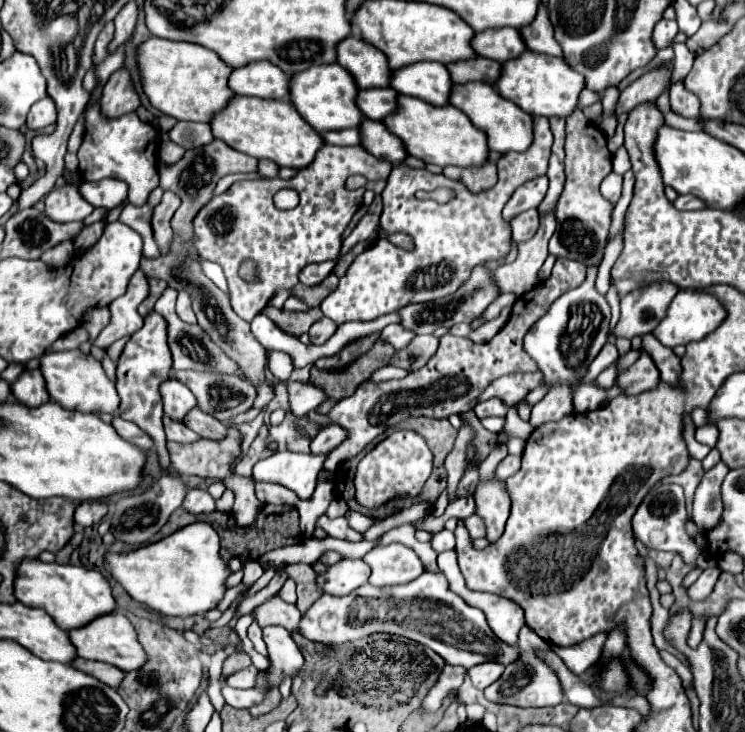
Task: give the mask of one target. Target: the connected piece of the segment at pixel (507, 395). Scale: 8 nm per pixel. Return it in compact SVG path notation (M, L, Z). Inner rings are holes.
M540 371L506 375L506 377L500 377L498 381L492 381L488 385L488 389L482 395L482 401L490 399L490 397L500 397L508 407L512 407L518 401L522 401L540 383L542 383L542 373Z

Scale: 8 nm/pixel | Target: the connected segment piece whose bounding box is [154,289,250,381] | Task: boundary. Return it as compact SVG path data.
M164 289L164 293L160 295L160 299L154 305L154 311L162 313L162 317L168 321L168 345L170 345L170 351L172 351L172 369L174 371L178 371L178 369L216 371L216 373L228 373L228 375L242 377L244 381L250 381L238 369L238 365L234 365L234 361L230 361L230 357L226 357L226 353L222 353L222 349L218 349L218 345L214 345L214 341L210 339L210 335L200 325L188 325L182 319L178 319L178 315L174 311L176 297L178 297L176 289Z

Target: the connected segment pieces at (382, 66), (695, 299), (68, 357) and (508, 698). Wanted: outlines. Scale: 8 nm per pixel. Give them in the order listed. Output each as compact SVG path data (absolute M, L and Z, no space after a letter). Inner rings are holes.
M350 35L346 41L340 41L338 63L354 77L360 89L388 87L392 71L386 63L386 57L358 35Z
M680 289L668 307L666 319L656 327L654 337L666 347L688 345L692 341L700 341L702 337L710 335L724 321L724 317L726 317L726 309L712 293L704 289Z
M60 351L60 353L44 353L40 357L40 371L46 381L46 389L52 401L60 403L64 409L74 409L82 413L94 413L94 411L104 411L104 413L114 413L118 409L118 393L116 393L116 383L110 381L100 365L98 359L92 355L84 355L82 351Z
M522 627L520 629L520 637L518 637L518 661L510 663L506 667L506 671L502 673L502 677L498 681L494 681L490 687L484 689L486 699L496 701L496 703L506 703L506 705L516 705L516 707L552 707L564 701L564 693L562 693L562 685L560 679L556 675L556 671L552 667L548 667L538 655L536 649L540 651L552 651L550 645L540 639L530 627Z

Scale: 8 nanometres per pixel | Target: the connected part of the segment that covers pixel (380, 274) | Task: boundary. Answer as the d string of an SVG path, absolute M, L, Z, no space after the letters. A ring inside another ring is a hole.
M532 117L532 121L534 139L530 149L524 153L504 153L498 159L498 183L492 189L484 189L482 193L470 193L460 181L452 181L444 175L434 175L426 169L412 169L406 165L394 167L388 177L388 185L382 191L384 209L380 225L386 233L410 235L414 249L406 251L392 245L388 239L376 241L354 259L354 263L346 271L346 277L342 277L338 281L338 287L322 301L322 313L338 325L348 321L372 321L410 303L434 301L438 297L456 293L476 265L504 259L510 253L512 239L510 227L502 219L502 207L512 197L516 187L544 175L548 169L546 177L550 179L550 189L546 193L546 199L538 206L542 215L548 215L552 207L556 207L564 189L564 121L562 117ZM438 187L452 187L456 191L456 199L440 205L436 201L424 201L416 197L416 191L434 191Z

